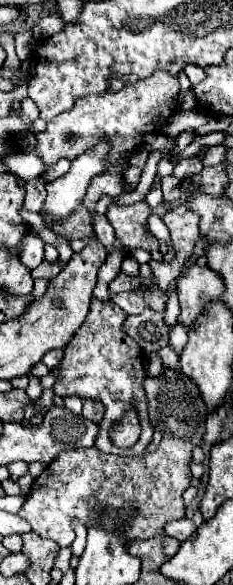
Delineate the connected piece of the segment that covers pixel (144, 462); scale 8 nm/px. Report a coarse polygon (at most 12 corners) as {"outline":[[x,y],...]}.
{"outline":[[180,370],[146,378],[154,452],[74,448],[18,512],[70,546],[70,520],[138,504],[128,542],[184,516],[208,410]]}

